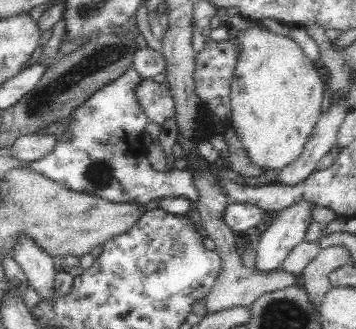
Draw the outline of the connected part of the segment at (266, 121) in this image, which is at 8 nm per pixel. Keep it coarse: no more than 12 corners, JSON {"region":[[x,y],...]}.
{"region":[[234,31],[231,127],[256,167],[296,160],[327,102],[292,39]]}

